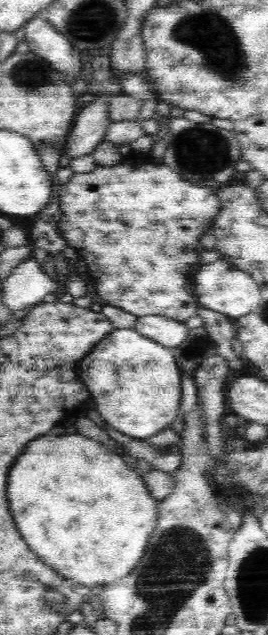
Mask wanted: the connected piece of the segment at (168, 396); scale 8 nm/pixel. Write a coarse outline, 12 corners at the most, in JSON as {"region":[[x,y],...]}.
{"region":[[113,330],[79,361],[111,427],[144,440],[181,413],[171,349]]}

